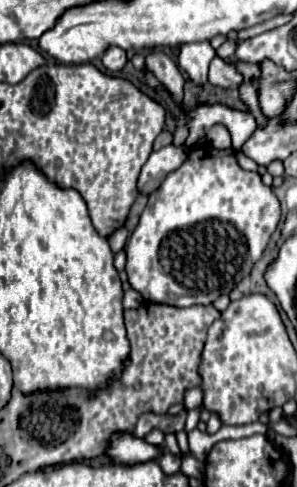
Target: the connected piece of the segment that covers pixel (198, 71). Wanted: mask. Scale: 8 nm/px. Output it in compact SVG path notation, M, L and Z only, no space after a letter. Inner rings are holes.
M194 42L194 44L182 44L178 52L178 68L182 68L194 84L204 84L208 80L208 66L212 58L216 56L216 50L210 46L210 42Z

